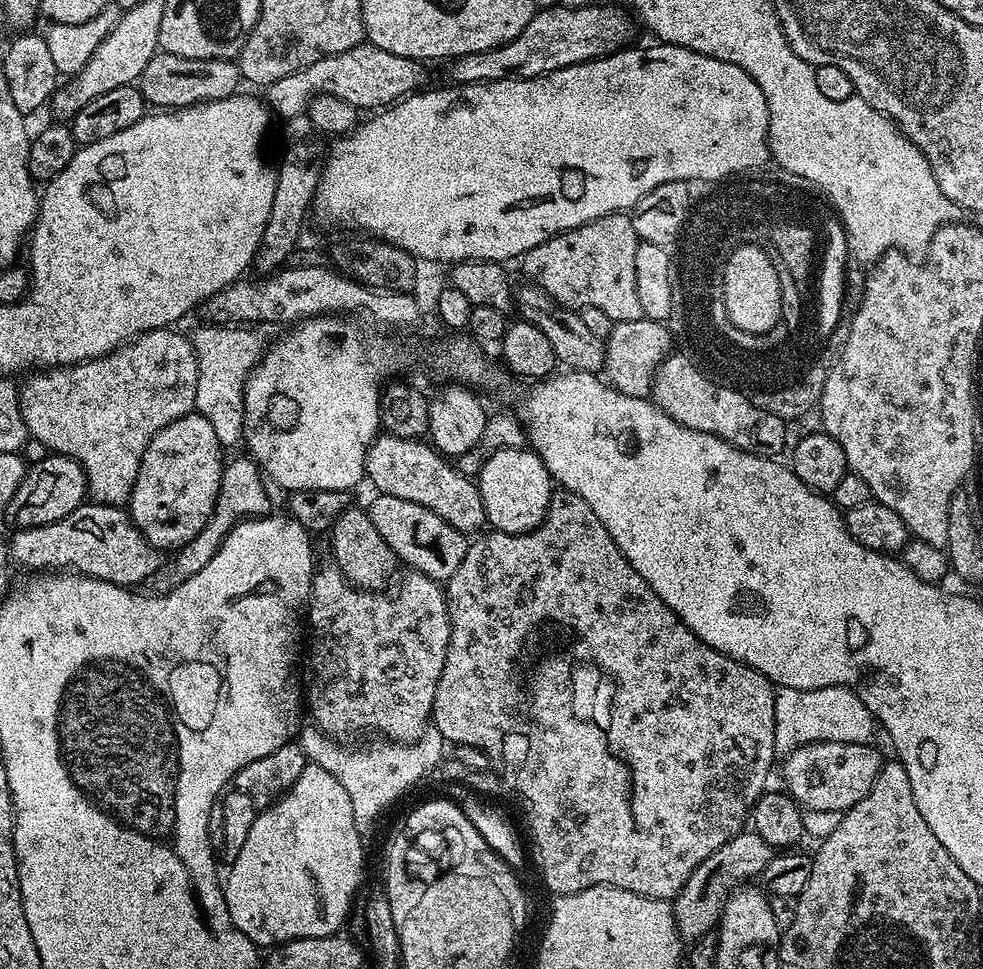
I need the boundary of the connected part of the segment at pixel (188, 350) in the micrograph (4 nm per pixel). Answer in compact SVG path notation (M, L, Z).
M169 326L159 328L158 330L143 332L142 335L137 336L136 339L130 341L129 344L124 344L122 347L116 348L112 352L107 352L104 356L99 356L93 360L83 360L80 364L69 364L59 368L37 371L35 374L27 377L29 380L26 381L24 385L22 383L19 385L20 413L24 419L24 424L28 428L29 437L38 442L42 442L49 453L74 457L82 466L82 470L88 479L88 496L97 504L127 505L128 495L134 490L134 482L138 478L140 459L146 450L146 446L150 446L154 434L158 434L158 430L162 430L170 422L187 416L188 413L193 411L196 407L198 362L196 361L196 355L192 349L191 339L189 339L187 335L183 336L182 333L176 331L180 330Z

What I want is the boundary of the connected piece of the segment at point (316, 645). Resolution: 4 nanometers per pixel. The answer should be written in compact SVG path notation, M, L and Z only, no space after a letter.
M329 566L329 568L317 567L315 569L312 577L312 592L308 595L308 606L306 609L306 656L308 652L308 668L312 671L312 677L310 677L309 680L306 680L306 708L307 711L308 708L312 711L312 716L310 716L311 723L315 724L316 727L329 738L336 738L335 736L356 736L359 732L381 732L381 734L384 735L381 737L387 738L389 741L397 744L410 744L424 733L425 728L429 727L432 719L432 707L434 706L434 694L438 690L438 678L442 674L442 666L446 662L446 650L448 649L448 643L450 642L450 630L452 629L450 626L450 618L448 617L448 597L445 589L441 587L437 581L426 578L423 574L421 574L421 572L409 571L407 575L408 577L406 577L392 593L388 593L388 590L364 591L361 588L353 587L350 581L348 581L335 566Z

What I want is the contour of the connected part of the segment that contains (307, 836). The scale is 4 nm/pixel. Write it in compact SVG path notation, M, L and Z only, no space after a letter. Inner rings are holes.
M307 763L298 780L294 782L287 792L280 796L275 803L269 804L257 815L254 826L250 826L250 835L246 837L242 850L238 850L238 858L230 861L232 868L228 872L228 880L223 881L226 906L230 910L230 918L236 923L236 928L246 934L246 938L253 940L257 946L279 946L287 944L289 940L301 940L302 938L318 938L330 936L341 931L344 919L352 908L352 899L356 896L356 887L360 884L360 875L364 872L364 844L360 841L361 829L354 822L354 806L350 806L350 794L346 794L346 786L334 778L330 770L322 770L322 766Z

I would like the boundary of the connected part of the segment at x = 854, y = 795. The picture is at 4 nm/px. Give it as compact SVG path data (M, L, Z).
M822 741L794 749L782 760L783 787L801 809L843 814L866 798L870 786L874 786L874 778L880 773L880 752L872 747L871 743L852 745L850 742Z

